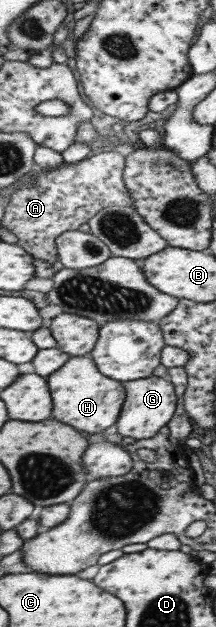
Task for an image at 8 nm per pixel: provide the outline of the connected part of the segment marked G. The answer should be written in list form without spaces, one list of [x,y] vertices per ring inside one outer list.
[[[159,376],[130,381],[125,385],[127,400],[122,410],[123,416],[119,417],[119,424],[116,424],[118,432],[135,440],[153,438],[174,419],[178,407],[175,385]]]

